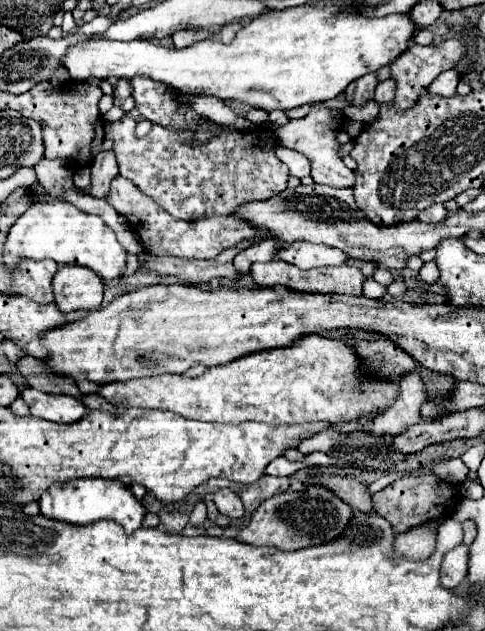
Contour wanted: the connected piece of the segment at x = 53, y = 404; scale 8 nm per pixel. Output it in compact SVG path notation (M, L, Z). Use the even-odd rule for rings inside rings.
M35 388L21 390L21 398L31 410L31 416L45 418L51 422L75 422L81 420L81 416L87 414L87 406L75 398L75 396L63 396L63 394L45 394Z

